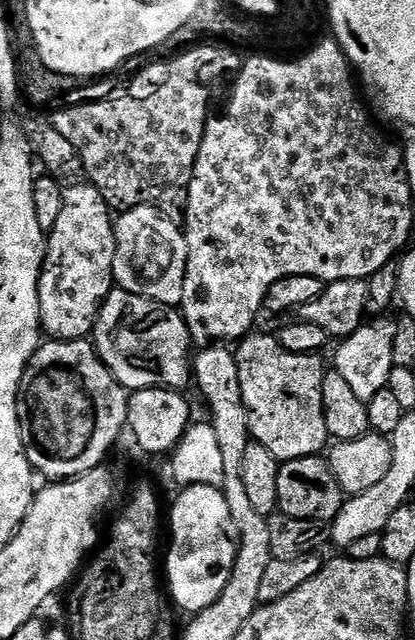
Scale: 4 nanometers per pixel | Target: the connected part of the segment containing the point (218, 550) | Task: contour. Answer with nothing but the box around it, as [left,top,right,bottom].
[164,485,238,615]

